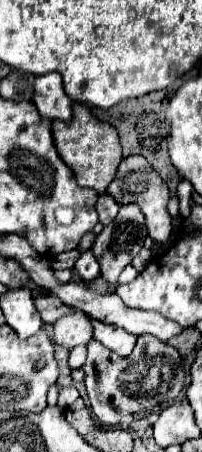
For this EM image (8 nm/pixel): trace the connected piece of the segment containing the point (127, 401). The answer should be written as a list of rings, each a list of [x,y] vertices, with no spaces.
[[[140,335],[128,357],[114,355],[104,349],[102,343],[92,339],[88,343],[88,359],[82,369],[90,407],[100,425],[116,425],[128,413],[150,413],[152,409],[172,403],[186,385],[184,361],[180,353],[152,335]]]

